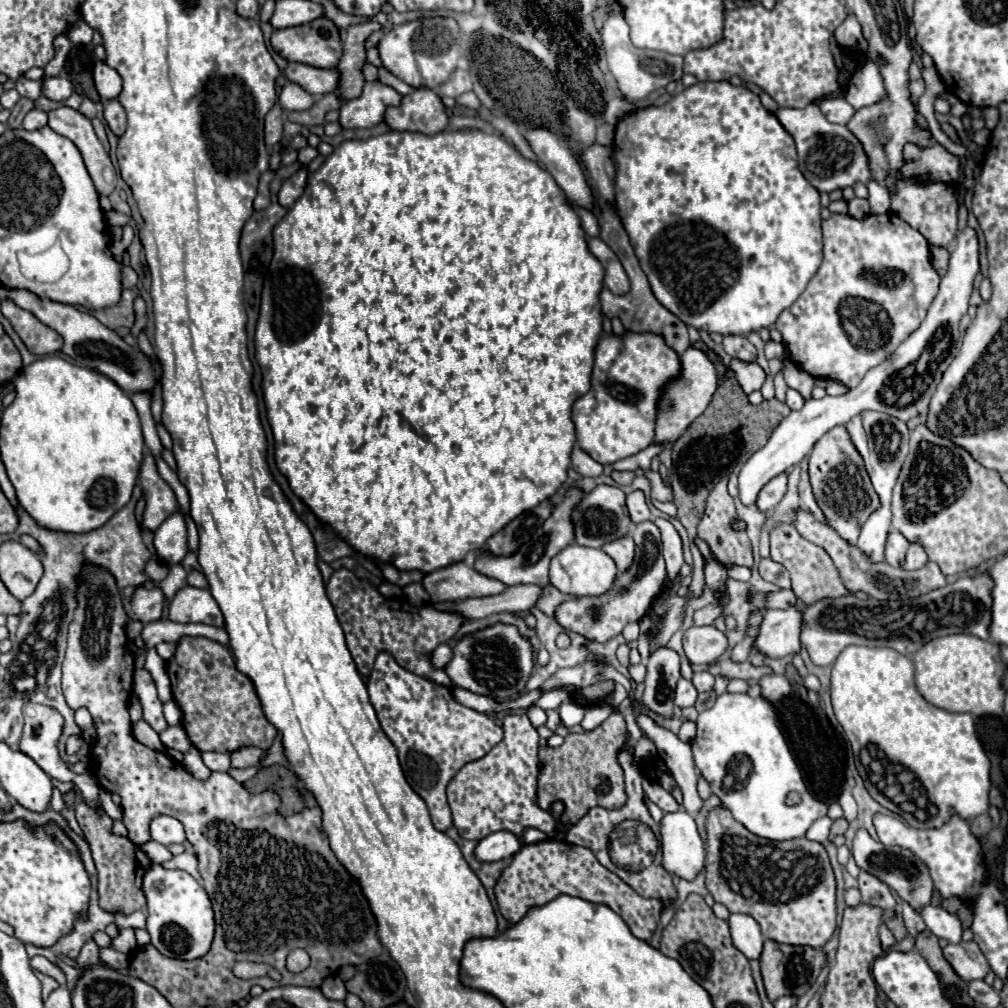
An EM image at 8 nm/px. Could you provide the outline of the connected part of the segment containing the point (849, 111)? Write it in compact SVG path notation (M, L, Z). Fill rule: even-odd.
M824 98L824 100L820 100L818 106L820 106L824 118L834 124L846 124L852 118L852 114L856 112L844 98Z

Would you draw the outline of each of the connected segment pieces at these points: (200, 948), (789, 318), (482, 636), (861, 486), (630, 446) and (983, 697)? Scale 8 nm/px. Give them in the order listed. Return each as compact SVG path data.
M152 864L144 874L144 896L148 902L146 930L150 944L168 958L196 960L210 950L214 938L214 912L206 890L184 870L166 870Z
M832 214L822 222L822 232L824 262L820 270L808 282L800 298L778 316L774 326L782 334L788 356L796 366L814 378L828 378L854 388L870 368L892 356L922 324L938 292L940 276L930 262L930 244L926 238L896 214L870 214L862 220L848 214Z
M494 624L478 632L466 634L452 646L452 660L444 666L454 688L464 688L474 694L492 698L512 698L526 690L534 670L534 650L528 636L512 624Z
M836 426L828 430L814 444L810 452L808 472L810 472L810 484L812 484L814 498L826 516L826 524L830 528L836 528L838 536L846 540L850 546L856 546L860 528L864 526L864 520L868 520L868 516L876 512L876 508L880 508L880 498L876 496L872 482L868 480L864 460L860 452L856 452L856 446L852 444L848 436L846 426Z
M626 330L622 336L602 336L594 356L592 388L572 406L580 448L604 466L648 448L656 432L656 404L676 372L680 372L680 356L654 332Z
M952 634L930 640L914 656L916 688L934 706L948 712L968 712L972 716L1002 714L1004 688L1000 686L1004 664L998 656L998 644L968 634Z

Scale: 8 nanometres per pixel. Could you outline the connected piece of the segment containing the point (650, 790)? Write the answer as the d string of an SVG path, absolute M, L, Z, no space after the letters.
M644 778L644 780L642 780L642 788L644 788L646 798L652 800L662 812L678 812L678 810L680 810L678 802L672 798L672 794L666 792L660 784L656 784L656 782Z

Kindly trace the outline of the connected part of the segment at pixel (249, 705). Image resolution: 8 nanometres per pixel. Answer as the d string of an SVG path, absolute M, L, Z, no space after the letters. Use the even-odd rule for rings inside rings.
M196 636L182 638L176 656L166 664L172 694L182 710L182 726L200 752L234 752L244 746L270 748L276 728L266 720L252 682L234 666L228 646Z

